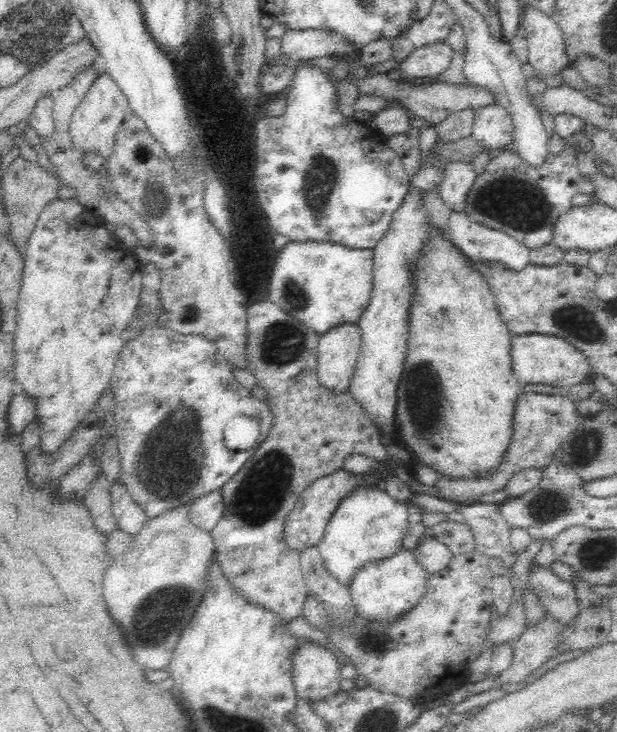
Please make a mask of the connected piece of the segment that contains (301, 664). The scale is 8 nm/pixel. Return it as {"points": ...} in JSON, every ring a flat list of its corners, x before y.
{"points":[[306,638,302,645,294,646,291,662,293,665,293,684,296,696,300,699,311,699,315,702,341,695,341,669,337,656,328,648]]}

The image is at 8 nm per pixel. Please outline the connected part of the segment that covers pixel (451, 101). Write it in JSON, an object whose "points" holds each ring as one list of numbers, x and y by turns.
{"points":[[387,73,365,75,361,79,355,79,361,94,371,94,382,97,387,101,396,101,404,106,411,115,422,118,428,122,439,123,450,114,464,110,477,109,495,104,494,95,485,88,472,83,449,83,437,81,434,83,421,84,408,80,394,81]]}

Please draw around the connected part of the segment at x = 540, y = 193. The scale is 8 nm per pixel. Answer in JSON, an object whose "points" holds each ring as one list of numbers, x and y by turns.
{"points":[[582,133,573,134,566,139,565,149,560,154,549,154,546,162,540,166,527,166,516,151,504,148,491,156,482,176,476,177,470,196,466,196,466,215,474,222,481,222,493,230,500,230,511,238,518,240,528,249,542,248,552,245,554,240,554,224,564,214,568,214,574,204,572,198,579,194,581,171,577,166,576,151,590,151,590,139]]}

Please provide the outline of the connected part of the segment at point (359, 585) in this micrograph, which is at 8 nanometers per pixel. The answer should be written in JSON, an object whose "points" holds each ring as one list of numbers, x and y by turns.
{"points":[[400,548,398,553,383,560,372,560,364,564,350,580,346,588,350,591,354,606,359,614,374,622,392,622,402,612,416,606,426,592,429,573,419,565,413,549]]}

